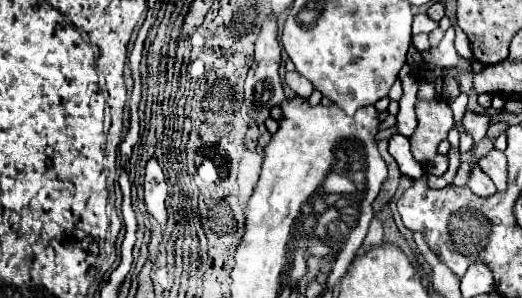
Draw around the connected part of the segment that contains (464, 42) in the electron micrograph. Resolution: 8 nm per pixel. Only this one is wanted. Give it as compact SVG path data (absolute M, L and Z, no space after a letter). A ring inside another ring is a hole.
M457 26L455 30L457 30L457 36L455 36L455 48L457 48L459 56L463 56L463 58L471 58L473 54L471 54L471 44L469 44L467 34L465 34L459 26Z

